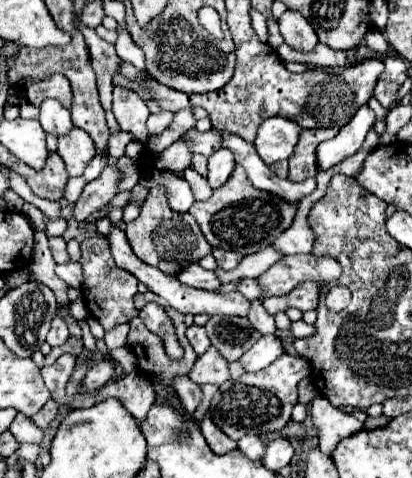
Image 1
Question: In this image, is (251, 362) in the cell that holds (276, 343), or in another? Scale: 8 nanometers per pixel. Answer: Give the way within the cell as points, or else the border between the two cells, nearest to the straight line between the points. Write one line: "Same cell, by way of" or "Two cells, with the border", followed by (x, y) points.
Same cell, by way of (263, 355)

